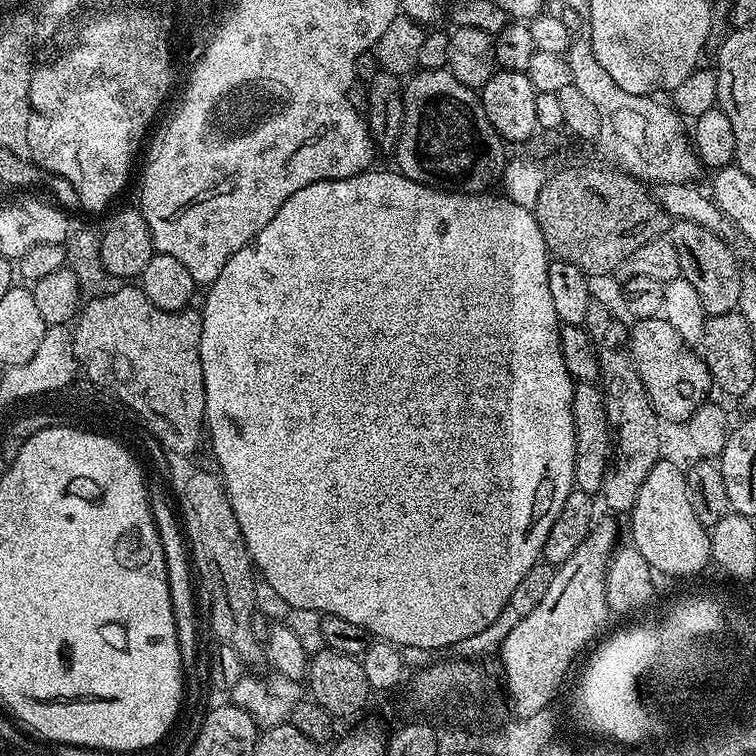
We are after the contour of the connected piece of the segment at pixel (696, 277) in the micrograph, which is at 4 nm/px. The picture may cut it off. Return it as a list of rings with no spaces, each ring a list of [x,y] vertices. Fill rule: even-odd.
[[[677,219],[671,225],[670,239],[674,250],[678,250],[680,274],[683,279],[698,290],[698,298],[702,298],[705,317],[734,312],[740,306],[740,282],[742,271],[737,253],[718,234],[706,230],[706,226],[698,226],[689,220]]]

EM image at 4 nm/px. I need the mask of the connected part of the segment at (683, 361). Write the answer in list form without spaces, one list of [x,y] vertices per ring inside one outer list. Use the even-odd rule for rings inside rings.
[[[663,316],[635,321],[630,328],[630,339],[632,342],[632,360],[642,378],[642,386],[646,386],[647,396],[651,399],[657,416],[666,424],[670,422],[680,424],[680,426],[685,425],[691,420],[697,409],[705,403],[706,397],[704,395],[714,386],[709,368],[703,357],[691,349],[693,347]]]

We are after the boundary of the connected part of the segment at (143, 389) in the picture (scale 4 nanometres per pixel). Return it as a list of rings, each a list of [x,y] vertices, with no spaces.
[[[124,286],[117,293],[89,299],[81,307],[71,329],[73,354],[79,371],[85,372],[97,389],[116,395],[113,397],[119,403],[139,408],[155,429],[153,436],[161,447],[169,444],[181,451],[192,448],[199,429],[206,422],[206,386],[200,357],[204,317],[199,311],[192,311],[167,312],[154,306],[150,298],[146,298],[143,288]]]

